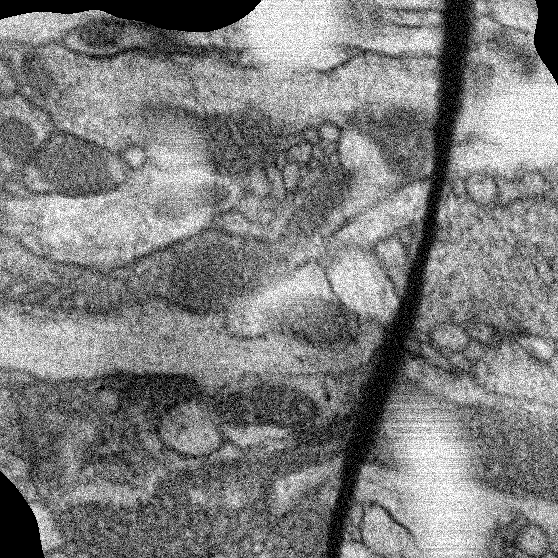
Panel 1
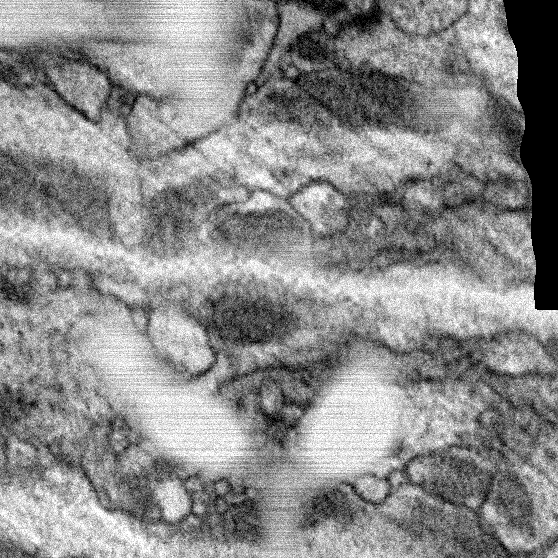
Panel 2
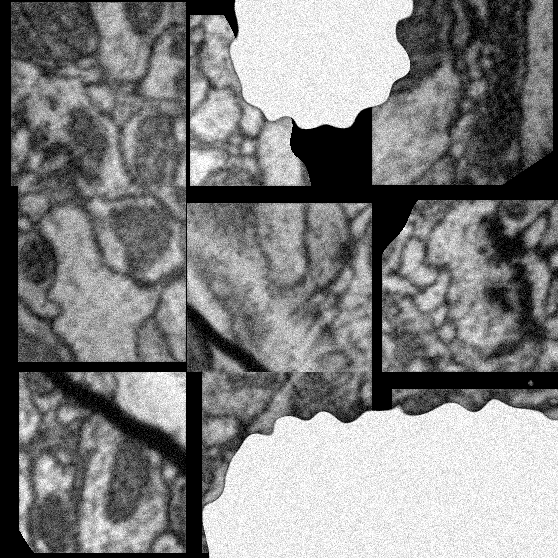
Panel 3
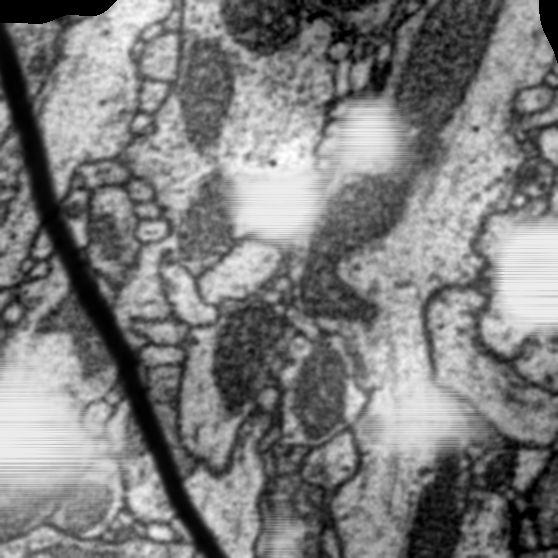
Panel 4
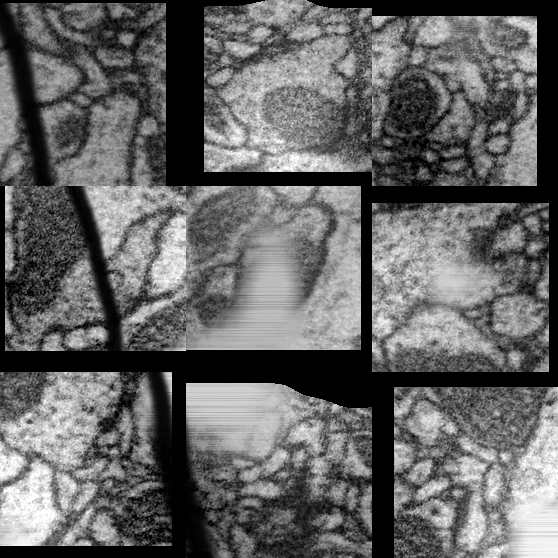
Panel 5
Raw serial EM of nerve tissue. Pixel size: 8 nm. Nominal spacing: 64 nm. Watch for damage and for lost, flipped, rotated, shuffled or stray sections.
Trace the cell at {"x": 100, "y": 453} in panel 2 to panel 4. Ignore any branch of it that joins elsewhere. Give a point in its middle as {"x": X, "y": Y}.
{"x": 96, "y": 175}

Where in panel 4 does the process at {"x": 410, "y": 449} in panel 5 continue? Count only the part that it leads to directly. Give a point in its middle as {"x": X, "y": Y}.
{"x": 331, "y": 466}

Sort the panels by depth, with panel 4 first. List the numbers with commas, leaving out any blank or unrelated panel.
4, 2, 1, 3, 5

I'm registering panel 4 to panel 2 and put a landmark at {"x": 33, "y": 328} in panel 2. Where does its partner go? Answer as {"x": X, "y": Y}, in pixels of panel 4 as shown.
{"x": 280, "y": 125}

